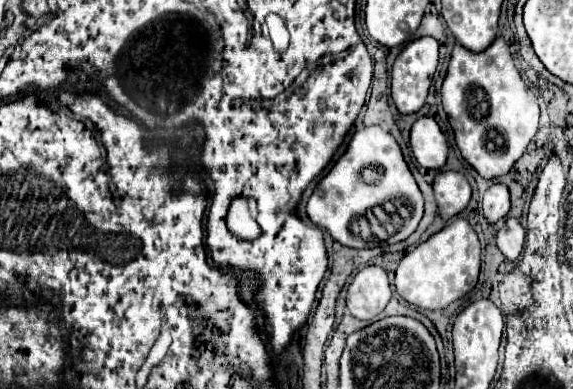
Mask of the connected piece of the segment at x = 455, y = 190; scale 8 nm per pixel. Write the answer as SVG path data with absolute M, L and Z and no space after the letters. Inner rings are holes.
M440 172L434 180L434 196L438 202L438 212L442 220L450 220L460 214L470 202L470 184L460 172Z

